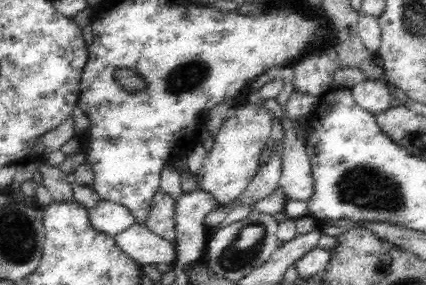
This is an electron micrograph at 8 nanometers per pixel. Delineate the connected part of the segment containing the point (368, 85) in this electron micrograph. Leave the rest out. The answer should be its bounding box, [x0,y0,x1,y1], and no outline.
[351,78,391,115]

